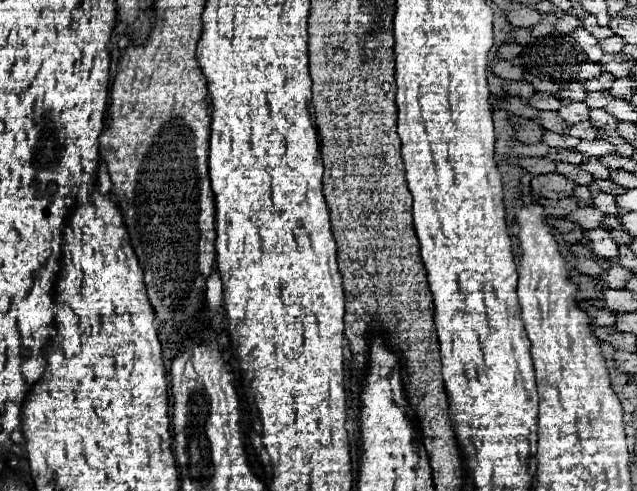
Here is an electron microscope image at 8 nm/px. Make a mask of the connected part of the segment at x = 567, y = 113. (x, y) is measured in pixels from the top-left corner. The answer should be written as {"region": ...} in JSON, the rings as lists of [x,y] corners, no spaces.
{"region":[[[570,101],[570,103],[564,103],[556,113],[566,121],[566,123],[578,123],[578,121],[586,121],[588,119],[588,107],[586,103],[576,103],[576,101]]]}

